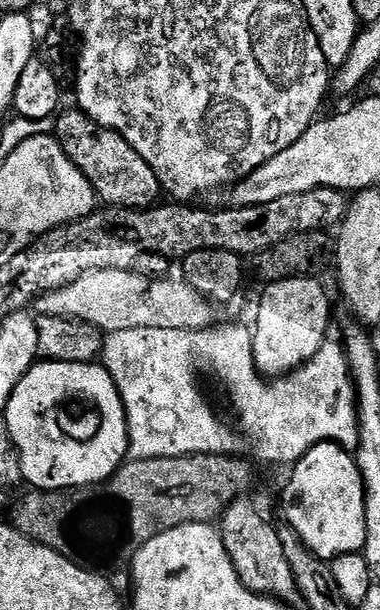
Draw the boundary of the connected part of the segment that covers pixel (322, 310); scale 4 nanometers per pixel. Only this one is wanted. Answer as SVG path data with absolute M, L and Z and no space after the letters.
M284 279L270 283L257 307L257 327L253 332L253 356L257 370L265 377L284 377L306 363L327 341L329 299L320 282Z

